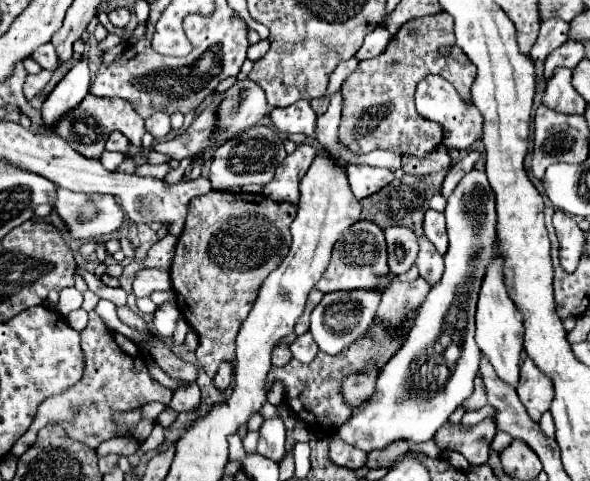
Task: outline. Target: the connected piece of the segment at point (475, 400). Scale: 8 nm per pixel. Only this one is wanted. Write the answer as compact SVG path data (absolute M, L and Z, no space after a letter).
M477 376L475 378L475 392L463 402L463 408L467 408L467 410L477 410L477 408L481 408L481 406L485 406L487 402L485 402L485 388L483 388L483 382L481 382L481 378Z

